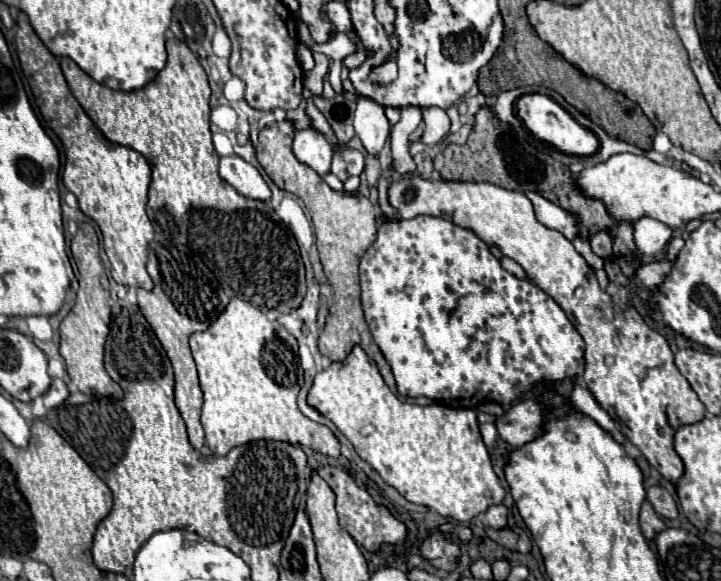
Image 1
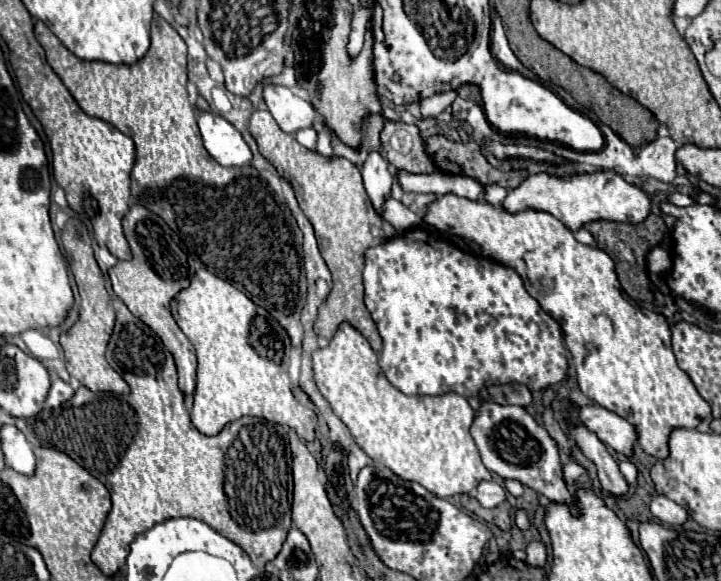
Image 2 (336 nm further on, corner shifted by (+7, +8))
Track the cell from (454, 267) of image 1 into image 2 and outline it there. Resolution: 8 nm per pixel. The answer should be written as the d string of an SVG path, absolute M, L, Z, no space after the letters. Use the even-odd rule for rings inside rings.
M417 226L417 228L411 228L411 230L387 240L387 242L375 246L375 248L369 248L365 252L363 284L365 284L365 306L371 312L371 318L375 320L379 334L383 336L383 350L381 350L383 360L379 358L379 366L381 366L383 374L387 376L387 380L395 388L399 388L403 394L441 396L447 392L455 392L459 396L469 398L469 396L479 396L481 390L491 384L511 384L511 382L525 384L533 392L533 390L545 390L551 384L559 384L567 376L569 358L567 358L567 346L563 344L563 330L559 328L557 320L551 318L547 312L543 312L539 302L529 296L529 292L523 286L521 276L513 268L507 268L497 262L489 262L485 258L479 258L477 254L457 248L455 244L451 244L447 238L443 238L439 234L427 234L427 240L425 240L425 232L421 234L421 226Z

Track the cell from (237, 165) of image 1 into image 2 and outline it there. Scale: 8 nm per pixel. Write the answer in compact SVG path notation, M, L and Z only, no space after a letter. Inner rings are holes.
M201 112L197 122L205 150L221 166L245 166L251 162L251 150L245 144L243 136L223 116L213 112Z

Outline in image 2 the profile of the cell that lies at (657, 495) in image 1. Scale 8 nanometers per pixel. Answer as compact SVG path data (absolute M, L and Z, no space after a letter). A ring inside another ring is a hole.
M661 494L653 496L651 514L667 526L681 526L689 518L685 508L681 508L679 504L675 504L673 500L669 500L667 496L661 496Z

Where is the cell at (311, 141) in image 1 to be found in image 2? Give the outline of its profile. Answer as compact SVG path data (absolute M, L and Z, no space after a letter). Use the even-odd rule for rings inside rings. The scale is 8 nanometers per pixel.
M269 84L263 90L263 98L283 132L295 134L301 128L313 126L315 120L313 106L305 98L297 96L297 92L293 92L291 88Z

